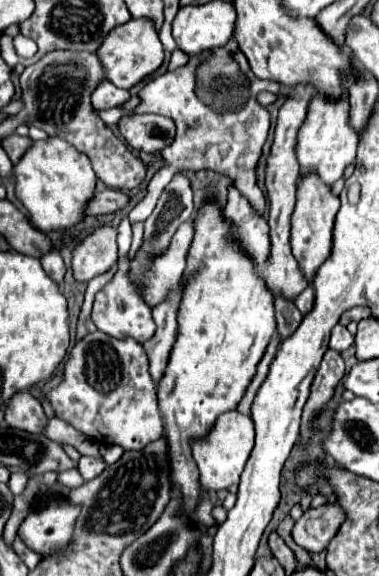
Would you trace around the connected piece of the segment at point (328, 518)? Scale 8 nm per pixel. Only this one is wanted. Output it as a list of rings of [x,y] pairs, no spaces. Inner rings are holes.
[[[336,502],[306,510],[302,518],[294,524],[292,538],[308,554],[318,554],[336,536],[340,524],[344,522],[342,516],[344,512]]]

